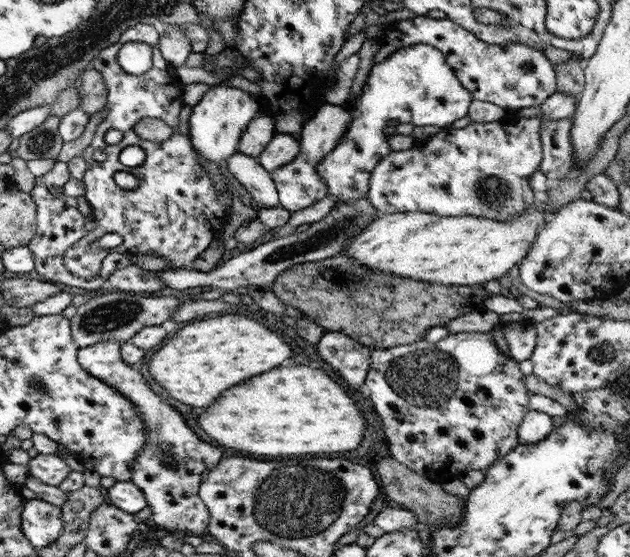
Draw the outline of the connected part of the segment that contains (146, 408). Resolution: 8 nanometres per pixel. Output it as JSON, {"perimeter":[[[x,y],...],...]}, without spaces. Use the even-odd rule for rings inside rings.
{"perimeter":[[[99,341],[77,349],[76,359],[83,372],[101,380],[129,399],[144,424],[145,444],[134,460],[130,480],[143,494],[146,506],[151,510],[151,521],[167,532],[181,532],[210,539],[208,534],[209,511],[198,495],[202,474],[220,461],[221,452],[202,441],[185,425],[179,412],[149,389],[142,375],[125,364],[119,355],[117,341]]]}

